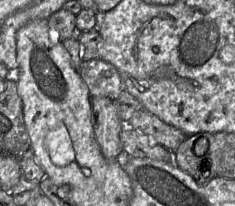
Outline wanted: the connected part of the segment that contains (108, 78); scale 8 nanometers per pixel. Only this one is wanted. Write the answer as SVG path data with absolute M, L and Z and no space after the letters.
M100 58L83 61L78 73L87 85L91 97L108 97L115 100L126 90L117 68Z

